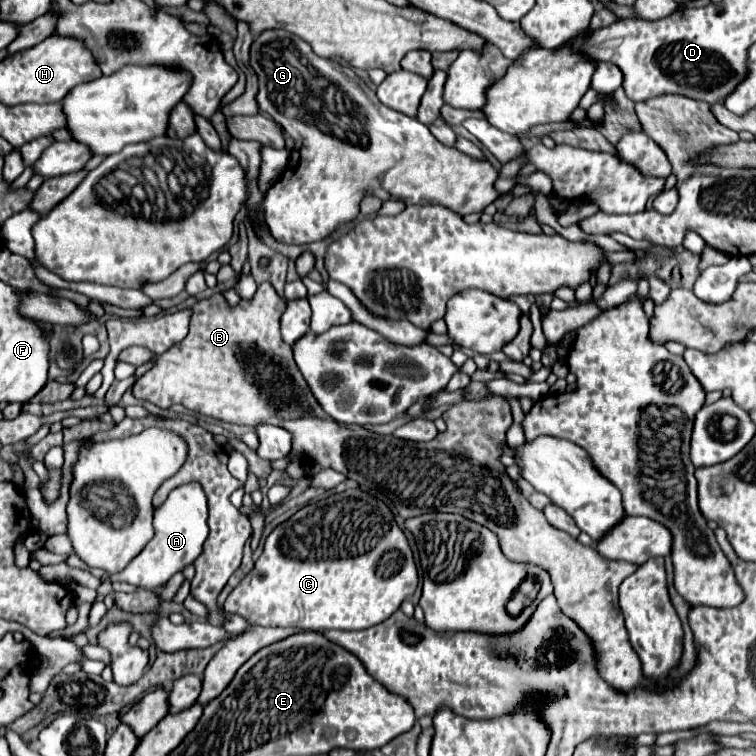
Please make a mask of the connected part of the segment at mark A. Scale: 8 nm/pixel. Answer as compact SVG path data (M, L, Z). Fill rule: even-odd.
M183 484L175 488L167 500L161 504L161 508L155 510L153 516L153 528L155 536L145 544L141 554L137 554L125 572L111 575L114 582L129 582L135 586L143 586L147 590L153 590L155 586L165 584L175 572L183 570L187 564L193 564L195 558L201 554L201 546L209 534L207 528L207 500L205 492L199 484Z

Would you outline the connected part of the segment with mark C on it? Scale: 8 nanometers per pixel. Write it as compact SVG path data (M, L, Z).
M357 488L357 490L345 490L343 494L329 496L325 500L315 502L315 504L309 504L309 506L297 510L289 520L279 524L267 536L265 546L263 546L263 554L257 558L253 570L227 596L227 600L223 604L223 610L227 614L243 616L253 626L273 626L273 628L279 626L279 628L299 628L299 630L315 630L315 632L323 632L323 630L331 630L331 628L333 630L365 630L365 628L371 628L371 626L383 622L385 618L389 618L401 606L401 602L415 592L417 584L419 584L419 576L417 576L417 568L415 568L415 562L413 562L413 552L411 552L409 544L407 544L405 534L395 524L391 510L379 498L375 498L375 496L371 496L371 494Z

